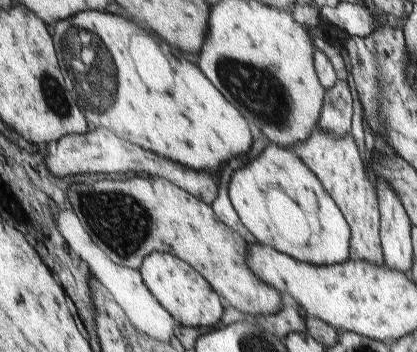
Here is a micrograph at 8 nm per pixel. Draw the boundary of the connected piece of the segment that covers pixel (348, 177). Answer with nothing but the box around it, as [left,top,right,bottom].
[293,130,385,267]

